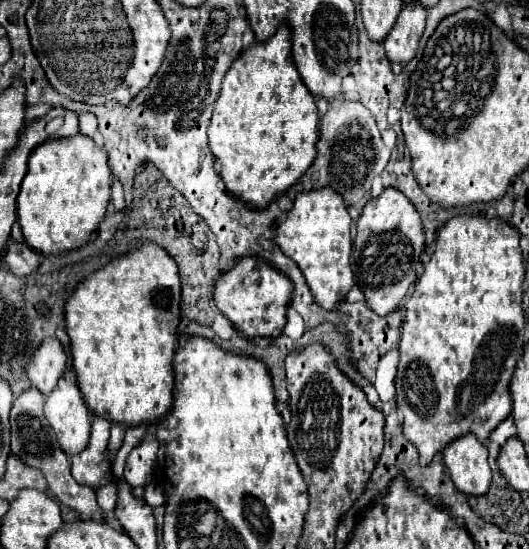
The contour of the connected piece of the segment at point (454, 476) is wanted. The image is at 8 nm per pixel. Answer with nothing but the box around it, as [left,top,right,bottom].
[443,436,491,496]

